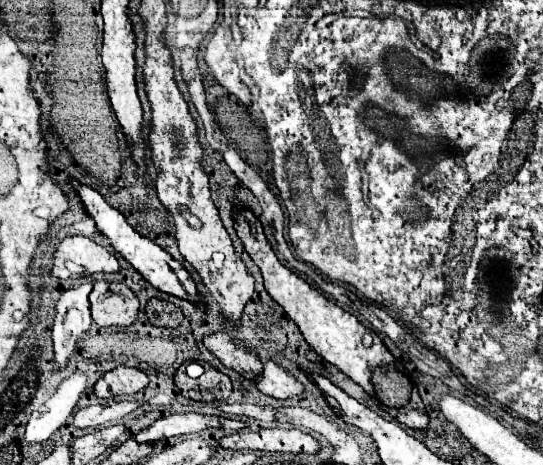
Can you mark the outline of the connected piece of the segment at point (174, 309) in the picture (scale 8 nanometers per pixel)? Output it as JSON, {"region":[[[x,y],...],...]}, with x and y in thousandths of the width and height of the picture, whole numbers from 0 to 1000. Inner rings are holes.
{"region":[[[276,641],[269,649],[265,667],[269,667],[269,684],[284,701],[324,705],[339,688],[339,671],[324,654],[309,649],[309,645],[298,645],[298,641]]]}

